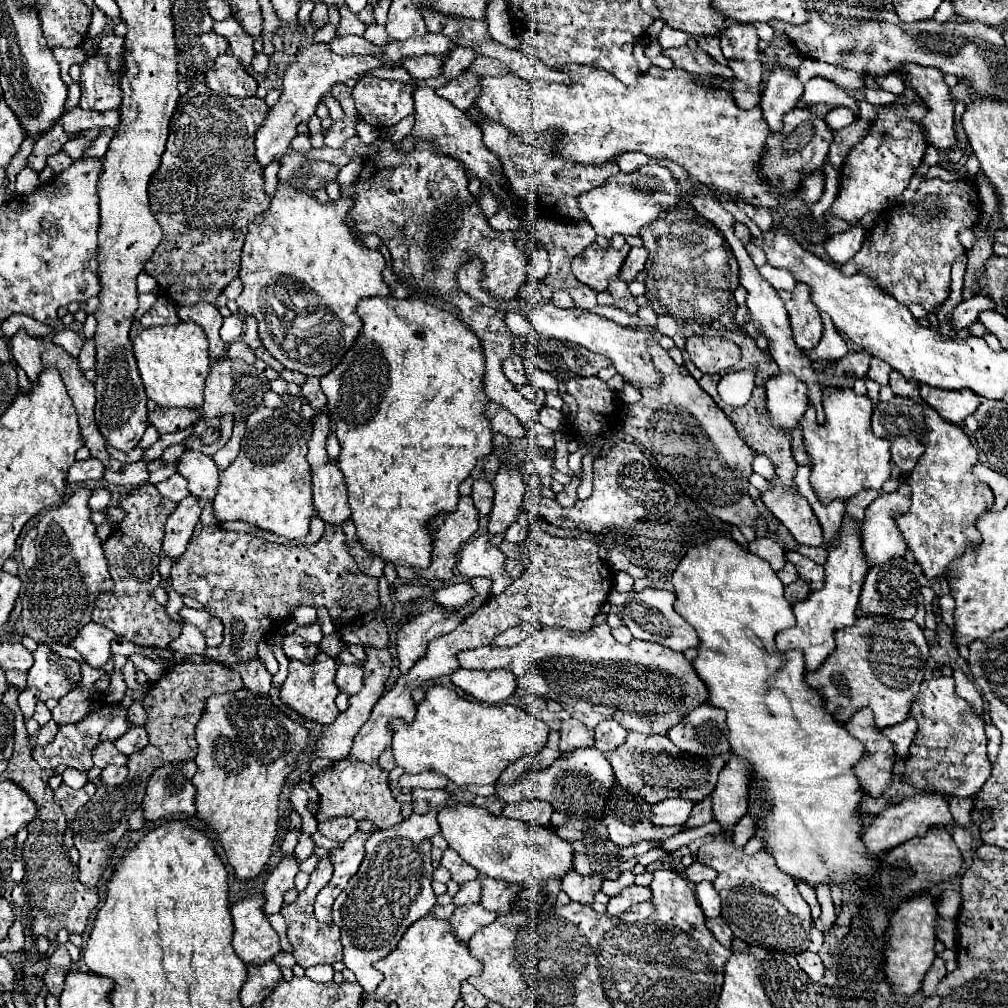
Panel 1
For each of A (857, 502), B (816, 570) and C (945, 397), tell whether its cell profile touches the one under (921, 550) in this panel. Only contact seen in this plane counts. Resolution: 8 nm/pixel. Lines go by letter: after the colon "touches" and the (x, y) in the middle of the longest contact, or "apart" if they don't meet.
A: apart
B: apart
C: touches (941, 415)

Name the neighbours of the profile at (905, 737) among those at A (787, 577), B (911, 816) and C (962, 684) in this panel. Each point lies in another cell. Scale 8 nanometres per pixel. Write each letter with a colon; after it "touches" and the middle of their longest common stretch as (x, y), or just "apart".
A: apart
B: apart
C: apart

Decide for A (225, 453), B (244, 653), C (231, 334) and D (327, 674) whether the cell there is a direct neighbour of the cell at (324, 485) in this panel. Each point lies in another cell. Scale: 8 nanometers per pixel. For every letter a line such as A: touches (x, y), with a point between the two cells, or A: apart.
A: apart
B: touches (333, 523)
C: apart
D: apart

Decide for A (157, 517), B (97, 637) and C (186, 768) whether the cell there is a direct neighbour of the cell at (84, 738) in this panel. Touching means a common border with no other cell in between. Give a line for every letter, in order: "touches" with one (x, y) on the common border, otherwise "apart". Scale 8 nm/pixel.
A: apart
B: apart
C: apart

